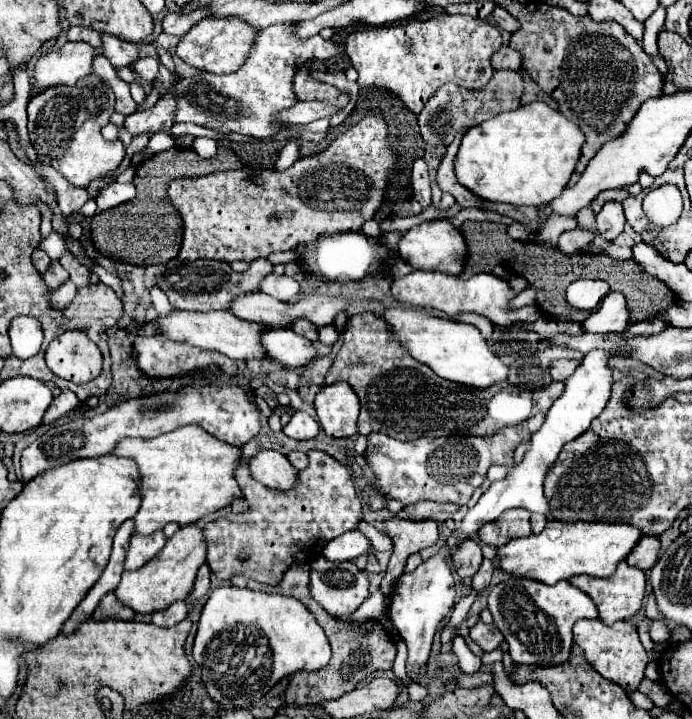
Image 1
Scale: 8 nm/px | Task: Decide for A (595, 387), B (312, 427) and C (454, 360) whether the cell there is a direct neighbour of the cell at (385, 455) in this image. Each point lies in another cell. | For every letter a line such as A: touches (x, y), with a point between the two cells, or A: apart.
A: touches (540, 427)
B: apart
C: apart

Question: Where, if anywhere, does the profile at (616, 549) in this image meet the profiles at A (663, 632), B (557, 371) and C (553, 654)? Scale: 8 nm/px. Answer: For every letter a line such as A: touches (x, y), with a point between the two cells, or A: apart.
A: apart
B: apart
C: touches (539, 581)

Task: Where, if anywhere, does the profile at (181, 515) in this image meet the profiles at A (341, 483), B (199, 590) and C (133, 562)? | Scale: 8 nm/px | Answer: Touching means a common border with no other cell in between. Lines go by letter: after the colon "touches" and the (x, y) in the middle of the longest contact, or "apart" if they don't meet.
A: touches (235, 473)
B: apart
C: touches (148, 534)

